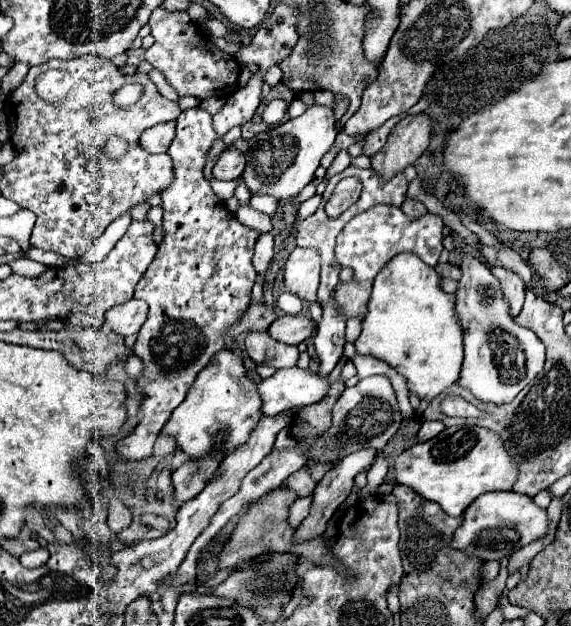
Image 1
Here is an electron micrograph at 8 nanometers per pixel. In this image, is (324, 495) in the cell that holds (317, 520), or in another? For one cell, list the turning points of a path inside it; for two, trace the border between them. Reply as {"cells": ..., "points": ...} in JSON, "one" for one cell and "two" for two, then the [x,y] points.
{"cells":"one","points":[[319,508]]}

